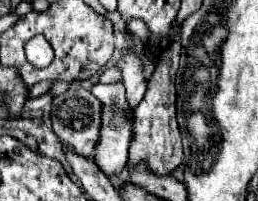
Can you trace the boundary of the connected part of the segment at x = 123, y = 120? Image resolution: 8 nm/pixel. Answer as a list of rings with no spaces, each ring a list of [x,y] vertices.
[[[122,82],[116,84],[94,84],[92,86],[92,94],[100,100],[102,104],[102,126],[100,126],[100,138],[98,144],[94,148],[94,162],[98,164],[98,168],[102,168],[102,172],[106,176],[114,176],[118,172],[122,172],[122,168],[128,162],[128,148],[130,148],[130,132],[134,128],[134,118],[126,116],[132,108],[126,100],[126,88]]]

